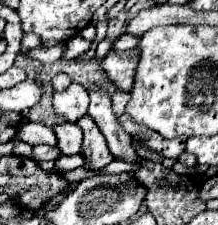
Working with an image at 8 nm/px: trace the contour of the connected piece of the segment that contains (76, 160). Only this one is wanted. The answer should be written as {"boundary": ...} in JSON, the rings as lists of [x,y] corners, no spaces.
{"boundary":[[[62,155],[60,159],[54,161],[54,171],[56,173],[64,173],[64,171],[72,171],[76,167],[82,167],[84,165],[84,157],[80,155]]]}

